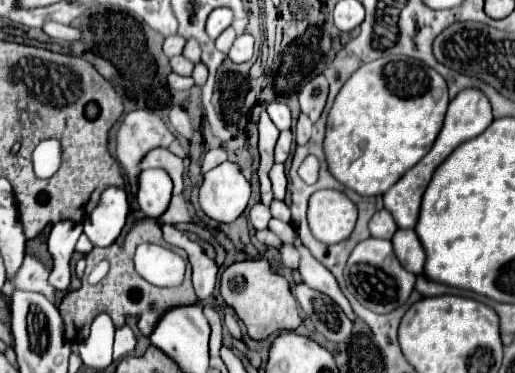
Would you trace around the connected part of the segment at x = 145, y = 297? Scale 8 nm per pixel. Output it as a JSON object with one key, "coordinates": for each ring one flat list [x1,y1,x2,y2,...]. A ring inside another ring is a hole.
{"coordinates":[[143,219,135,225,135,229,131,229,123,241,123,245,109,245,109,247,93,247,91,253,85,255,87,259,87,267,85,267,85,275,81,277,81,289,77,291,69,291,61,305,59,305,59,311,61,311,61,317,63,317,63,323,65,323,65,337,67,341,83,341,87,339,89,335,89,327,93,323,93,319,99,315,99,313,109,313,115,327,123,327,125,325,125,317,127,315,137,315,139,317,139,331,149,337,157,325,157,321,161,321,163,313,173,309,173,307,183,307,183,305,191,305,191,303,197,303,197,295,193,291,193,285,191,285,191,275,187,275,187,281,183,281,183,285,179,287,173,287,173,289,157,289,155,285,151,283,145,283,135,271,133,271,133,253,137,249,137,245,145,243,145,241,151,241,151,243,159,243,163,247,169,247,177,253,183,253,179,247,175,245,169,245,165,239,163,239,163,233,161,233,161,227,157,221,153,219],[99,261,109,261,109,273,97,283,97,285,89,285,87,283,87,275,91,273,91,269,99,263]]}

